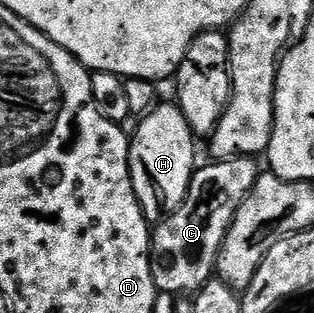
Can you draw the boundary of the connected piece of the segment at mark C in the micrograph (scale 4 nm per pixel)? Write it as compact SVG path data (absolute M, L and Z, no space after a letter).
M229 157L211 163L213 165L201 164L197 168L190 179L186 199L169 217L155 222L151 230L152 274L161 293L192 295L213 280L226 231L238 207L242 207L242 199L248 197L262 172L261 166L256 166L256 157Z

